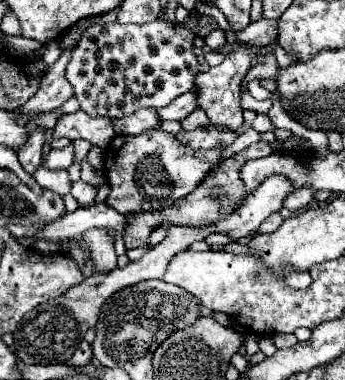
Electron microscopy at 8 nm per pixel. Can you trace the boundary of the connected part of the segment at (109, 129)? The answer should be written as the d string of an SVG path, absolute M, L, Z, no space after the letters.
M83 111L77 113L69 113L63 115L55 129L53 129L53 139L87 139L89 143L97 145L97 147L107 147L109 145L109 137L115 137L113 125L107 117L89 117Z

